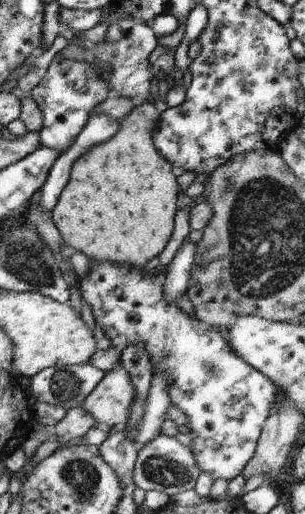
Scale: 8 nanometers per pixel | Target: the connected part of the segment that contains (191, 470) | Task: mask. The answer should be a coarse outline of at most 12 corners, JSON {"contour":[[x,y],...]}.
{"contour":[[159,434],[134,461],[134,482],[169,497],[201,474],[189,447]]}

